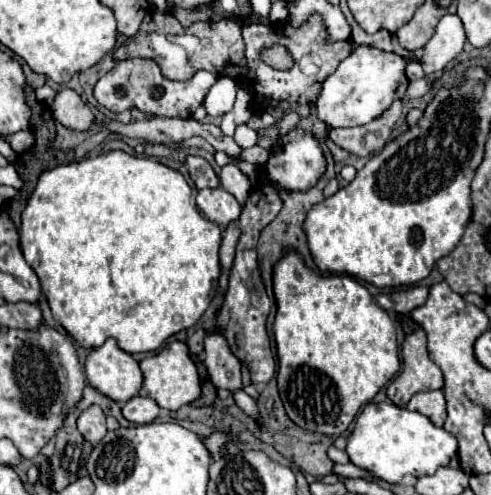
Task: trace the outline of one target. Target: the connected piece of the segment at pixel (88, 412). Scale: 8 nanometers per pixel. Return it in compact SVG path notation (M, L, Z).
M91 405L89 409L85 409L79 419L77 419L77 427L81 431L81 435L91 441L93 445L99 443L99 439L105 437L107 427L105 427L105 413L99 405Z

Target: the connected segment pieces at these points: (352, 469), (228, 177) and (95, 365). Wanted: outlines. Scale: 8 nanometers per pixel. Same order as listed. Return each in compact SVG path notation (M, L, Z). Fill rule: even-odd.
M349 462L347 464L334 464L333 472L339 477L350 477L350 478L358 478L369 476L369 473L353 463Z
M233 163L221 167L219 179L221 179L221 189L229 191L231 195L235 195L235 199L239 199L239 203L243 205L245 199L247 199L247 195L249 195L251 181Z
M107 339L101 347L89 353L85 373L89 385L117 403L133 399L143 385L139 363L129 353L119 349L115 339Z

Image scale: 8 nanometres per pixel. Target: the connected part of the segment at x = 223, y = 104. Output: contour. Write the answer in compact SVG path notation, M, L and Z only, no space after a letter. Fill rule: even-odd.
M221 77L207 93L203 107L207 109L207 113L211 117L219 117L225 115L233 103L235 103L235 93L237 93L237 83L233 79Z

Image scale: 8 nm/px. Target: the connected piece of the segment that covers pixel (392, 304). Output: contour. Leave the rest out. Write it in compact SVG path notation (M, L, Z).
M415 285L415 287L407 287L401 291L393 291L393 293L381 293L375 299L379 307L383 307L385 311L393 309L401 315L409 315L413 309L421 307L427 301L427 295L429 295L429 287Z

